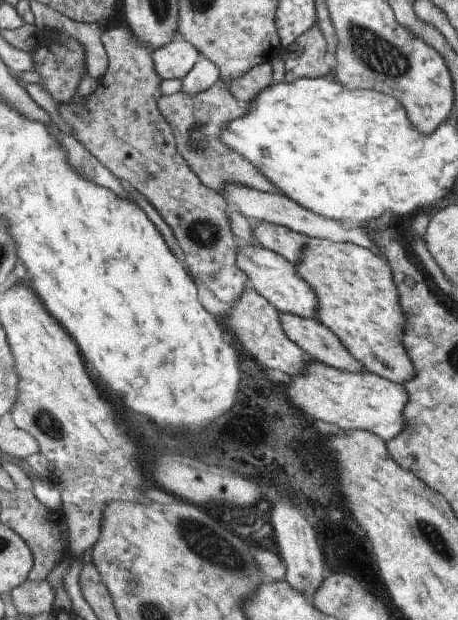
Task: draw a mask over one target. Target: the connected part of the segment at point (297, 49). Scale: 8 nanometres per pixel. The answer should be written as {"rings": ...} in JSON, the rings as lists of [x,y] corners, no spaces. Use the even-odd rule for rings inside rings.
{"rings":[[[316,24],[290,45],[285,50],[286,83],[294,83],[304,77],[329,77],[333,74],[334,66],[327,44],[320,25]]]}

